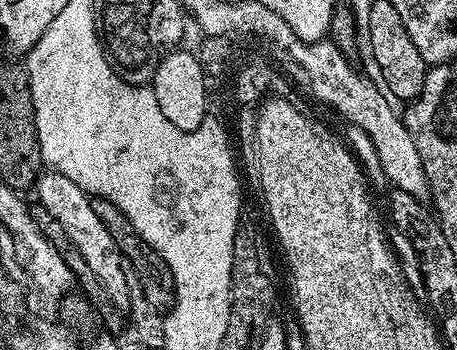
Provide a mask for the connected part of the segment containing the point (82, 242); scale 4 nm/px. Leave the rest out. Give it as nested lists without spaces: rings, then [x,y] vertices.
[[[54,172],[40,173],[38,181],[33,187],[33,194],[39,197],[39,202],[43,205],[43,214],[53,220],[58,220],[65,232],[69,232],[69,240],[77,244],[77,249],[81,251],[81,256],[85,256],[89,268],[101,279],[101,284],[111,297],[111,303],[120,308],[127,308],[130,304],[129,286],[126,284],[123,253],[113,244],[113,236],[109,236],[105,224],[101,224],[101,219],[97,212],[93,212],[92,199],[77,185],[69,176],[61,176]]]

